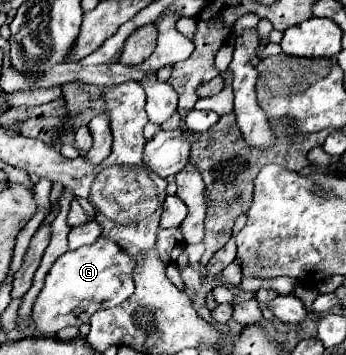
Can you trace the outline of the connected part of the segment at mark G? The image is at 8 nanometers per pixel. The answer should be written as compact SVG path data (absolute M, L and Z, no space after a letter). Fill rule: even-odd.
M99 236L93 244L65 252L49 270L45 286L35 300L33 322L37 330L57 334L65 326L81 326L83 322L89 322L89 318L99 310L119 306L135 290L133 270L135 258L105 236Z

